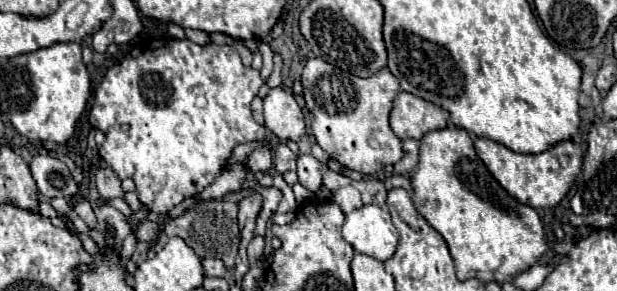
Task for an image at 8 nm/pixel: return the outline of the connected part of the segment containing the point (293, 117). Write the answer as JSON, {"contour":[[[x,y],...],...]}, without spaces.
{"contour":[[[281,87],[269,89],[263,99],[265,127],[269,127],[281,141],[299,141],[305,135],[305,121],[295,97]]]}

